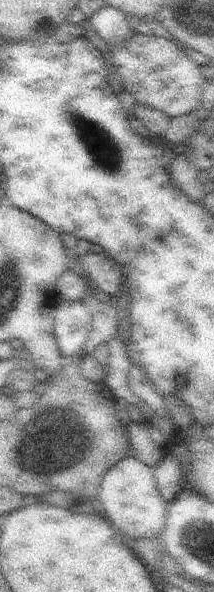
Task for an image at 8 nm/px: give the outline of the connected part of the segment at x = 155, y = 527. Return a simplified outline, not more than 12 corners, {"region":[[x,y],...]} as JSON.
{"region":[[130,454],[100,485],[102,515],[131,538],[160,541],[169,504]]}

